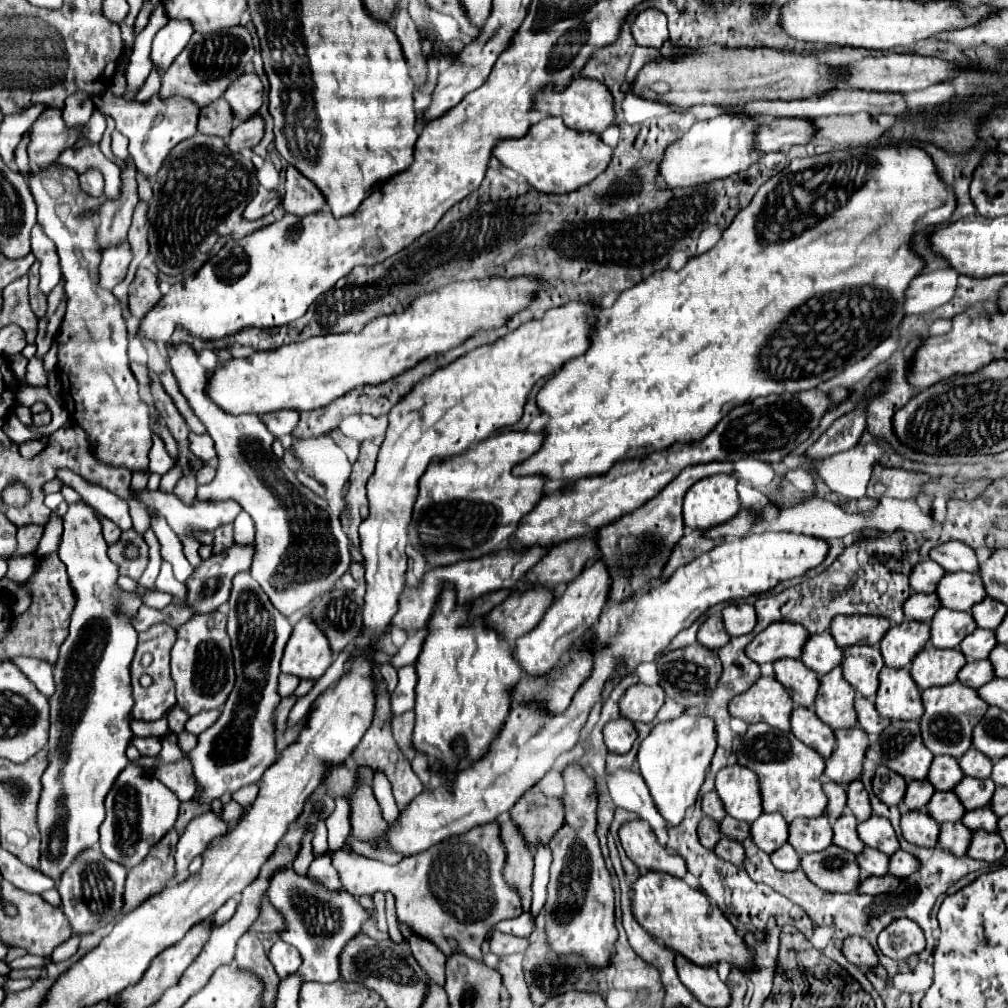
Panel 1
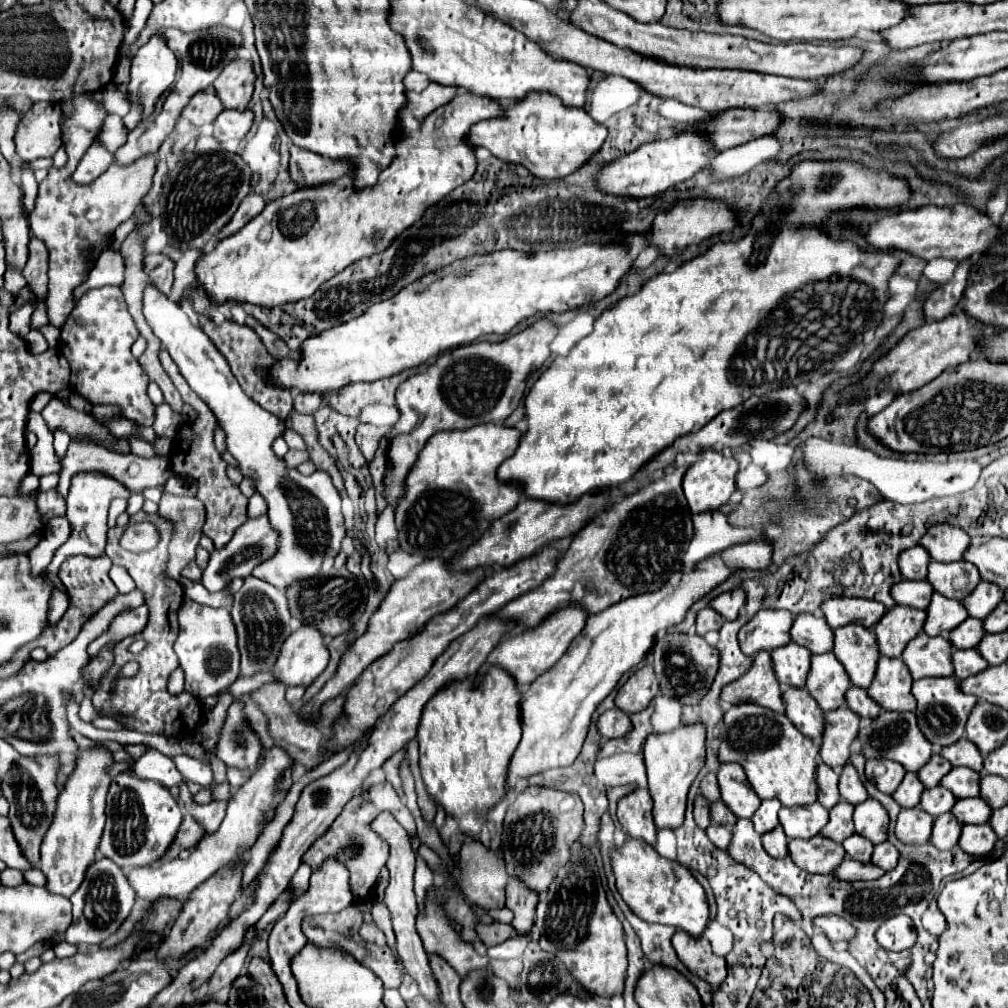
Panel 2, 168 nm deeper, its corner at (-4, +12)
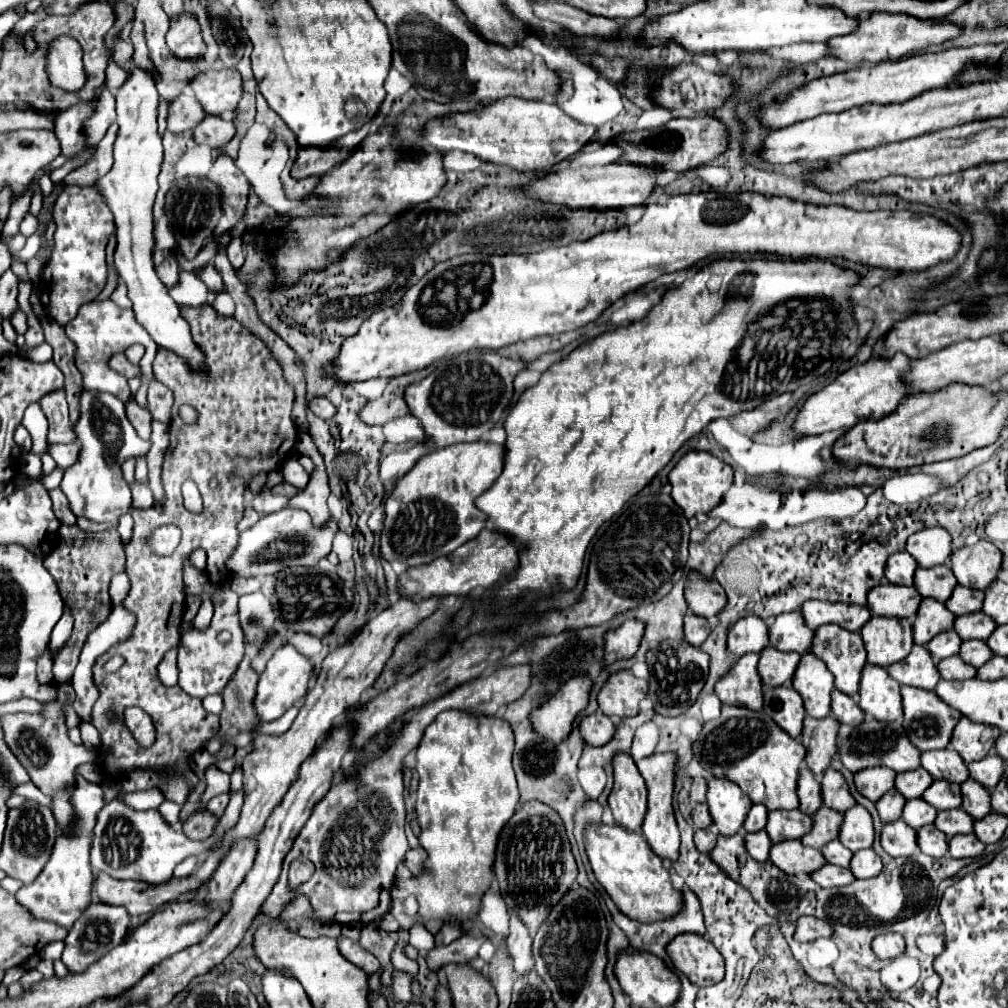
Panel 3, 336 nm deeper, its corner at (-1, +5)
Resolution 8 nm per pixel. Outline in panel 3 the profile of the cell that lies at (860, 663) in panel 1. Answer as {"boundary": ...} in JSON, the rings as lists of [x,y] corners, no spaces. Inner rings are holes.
{"boundary":[[[823,624],[815,630],[811,654],[823,660],[835,676],[835,688],[855,696],[859,690],[861,670],[865,666],[865,646],[859,632],[843,630],[837,624]]]}

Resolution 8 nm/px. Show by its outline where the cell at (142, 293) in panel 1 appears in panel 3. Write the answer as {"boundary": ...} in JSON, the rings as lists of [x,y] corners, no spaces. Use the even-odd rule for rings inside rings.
{"boundary":[[[169,254],[159,266],[157,266],[157,276],[159,280],[163,280],[165,286],[173,288],[179,280],[179,264],[177,264],[177,258],[173,254]]]}

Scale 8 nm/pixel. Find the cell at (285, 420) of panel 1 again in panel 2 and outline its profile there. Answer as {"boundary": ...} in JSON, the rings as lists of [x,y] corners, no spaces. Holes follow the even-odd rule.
{"boundary":[[[298,393],[294,397],[294,409],[304,415],[312,415],[322,405],[322,395],[318,393]]]}

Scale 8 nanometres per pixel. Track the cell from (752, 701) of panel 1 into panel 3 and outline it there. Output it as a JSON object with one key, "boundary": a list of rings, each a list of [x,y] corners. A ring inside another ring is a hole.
{"boundary":[[[743,654],[731,670],[715,684],[715,694],[723,704],[747,706],[751,710],[763,708],[763,684],[757,674],[759,654]]]}

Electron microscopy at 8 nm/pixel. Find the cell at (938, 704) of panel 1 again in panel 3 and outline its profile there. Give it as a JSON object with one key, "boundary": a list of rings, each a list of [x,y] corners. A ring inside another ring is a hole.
{"boundary":[[[901,686],[901,698],[903,698],[903,728],[911,744],[921,752],[945,748],[951,740],[951,732],[955,724],[961,718],[959,710],[947,706],[935,692],[913,688],[913,686]]]}

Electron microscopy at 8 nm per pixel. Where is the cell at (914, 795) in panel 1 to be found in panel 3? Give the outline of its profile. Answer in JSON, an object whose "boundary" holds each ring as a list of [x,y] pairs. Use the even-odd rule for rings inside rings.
{"boundary":[[[889,790],[887,794],[883,794],[877,802],[875,802],[875,808],[877,808],[877,814],[881,818],[881,822],[895,822],[901,818],[901,810],[903,810],[903,804],[905,804],[905,798],[897,792],[897,790]]]}

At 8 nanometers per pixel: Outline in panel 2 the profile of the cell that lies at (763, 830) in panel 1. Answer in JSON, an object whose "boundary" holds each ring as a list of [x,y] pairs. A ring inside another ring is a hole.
{"boundary":[[[768,799],[762,801],[762,805],[758,807],[758,811],[752,817],[752,823],[756,821],[756,831],[760,835],[764,835],[766,831],[772,831],[774,827],[778,827],[778,811],[782,809],[782,803],[778,803],[778,799]]]}

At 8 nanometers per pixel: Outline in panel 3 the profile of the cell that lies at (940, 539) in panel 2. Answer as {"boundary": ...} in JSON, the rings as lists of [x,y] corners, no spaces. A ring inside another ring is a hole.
{"boundary":[[[925,528],[907,538],[905,548],[921,568],[943,564],[951,554],[951,536],[945,528]]]}

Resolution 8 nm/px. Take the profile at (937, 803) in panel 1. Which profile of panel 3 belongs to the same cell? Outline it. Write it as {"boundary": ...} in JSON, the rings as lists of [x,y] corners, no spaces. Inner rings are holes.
{"boundary":[[[915,798],[915,800],[907,800],[907,802],[905,802],[901,820],[907,822],[911,828],[919,830],[921,826],[933,824],[935,816],[937,816],[937,810],[935,810],[933,806],[929,806],[929,804],[923,802],[921,798]]]}

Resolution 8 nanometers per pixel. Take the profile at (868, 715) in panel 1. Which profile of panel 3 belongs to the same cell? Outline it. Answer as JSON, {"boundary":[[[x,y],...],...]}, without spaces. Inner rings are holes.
{"boundary":[[[833,690],[831,694],[831,712],[841,724],[849,724],[849,726],[857,726],[859,722],[863,722],[863,716],[865,716],[857,700],[839,690]]]}

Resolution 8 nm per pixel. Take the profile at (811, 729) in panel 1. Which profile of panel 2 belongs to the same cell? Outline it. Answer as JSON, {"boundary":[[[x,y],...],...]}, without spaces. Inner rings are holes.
{"boundary":[[[790,687],[784,691],[784,703],[786,703],[786,717],[814,741],[820,741],[822,727],[824,727],[824,713],[818,707],[818,703],[812,699],[812,695],[806,689]]]}

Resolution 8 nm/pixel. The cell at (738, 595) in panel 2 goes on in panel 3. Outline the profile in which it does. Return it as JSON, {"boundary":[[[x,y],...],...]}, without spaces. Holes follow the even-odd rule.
{"boundary":[[[691,570],[687,580],[685,600],[689,610],[703,618],[713,618],[727,602],[725,590],[719,586],[719,582],[715,582],[715,578],[705,578],[697,570]]]}

